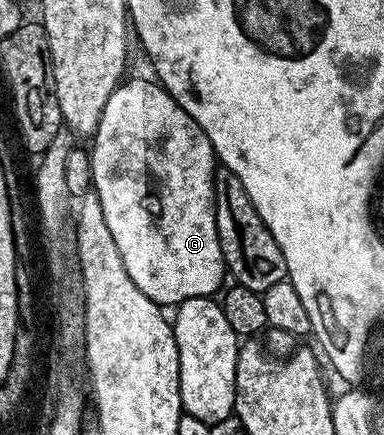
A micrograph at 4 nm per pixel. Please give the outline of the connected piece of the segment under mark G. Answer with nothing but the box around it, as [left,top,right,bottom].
[91,78,227,309]

